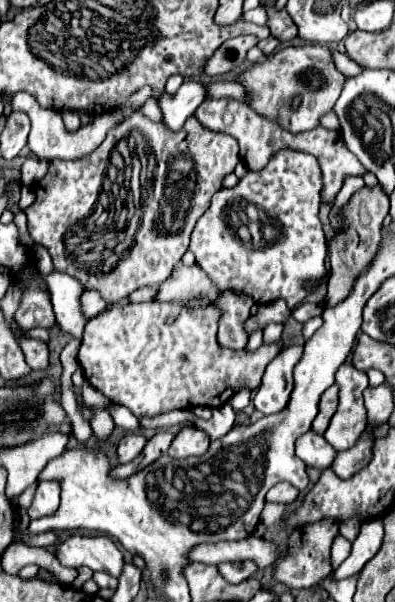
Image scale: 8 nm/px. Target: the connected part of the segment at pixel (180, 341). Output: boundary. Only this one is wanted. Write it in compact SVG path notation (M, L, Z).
M170 302L112 304L84 328L78 350L84 378L114 404L130 408L138 418L154 418L176 408L218 408L242 384L254 390L268 362L280 352L280 342L262 344L256 352L220 348L216 342L218 316L214 308L190 312Z

